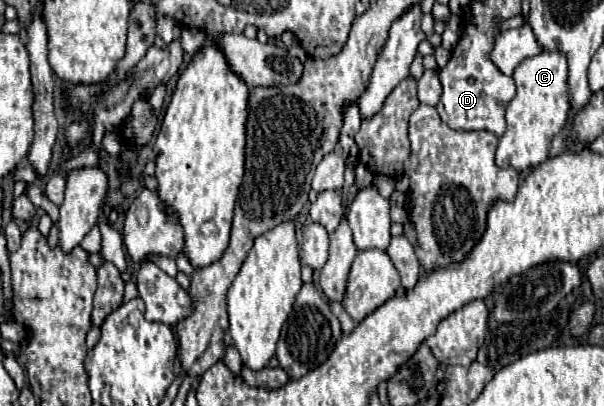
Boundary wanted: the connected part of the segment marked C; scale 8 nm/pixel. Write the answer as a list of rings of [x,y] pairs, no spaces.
[[[541,52],[533,58],[523,60],[515,72],[513,80],[517,86],[515,98],[507,106],[507,130],[499,138],[495,152],[495,164],[499,168],[515,168],[517,172],[537,168],[547,160],[547,144],[551,136],[559,134],[567,122],[567,60],[561,52]]]

